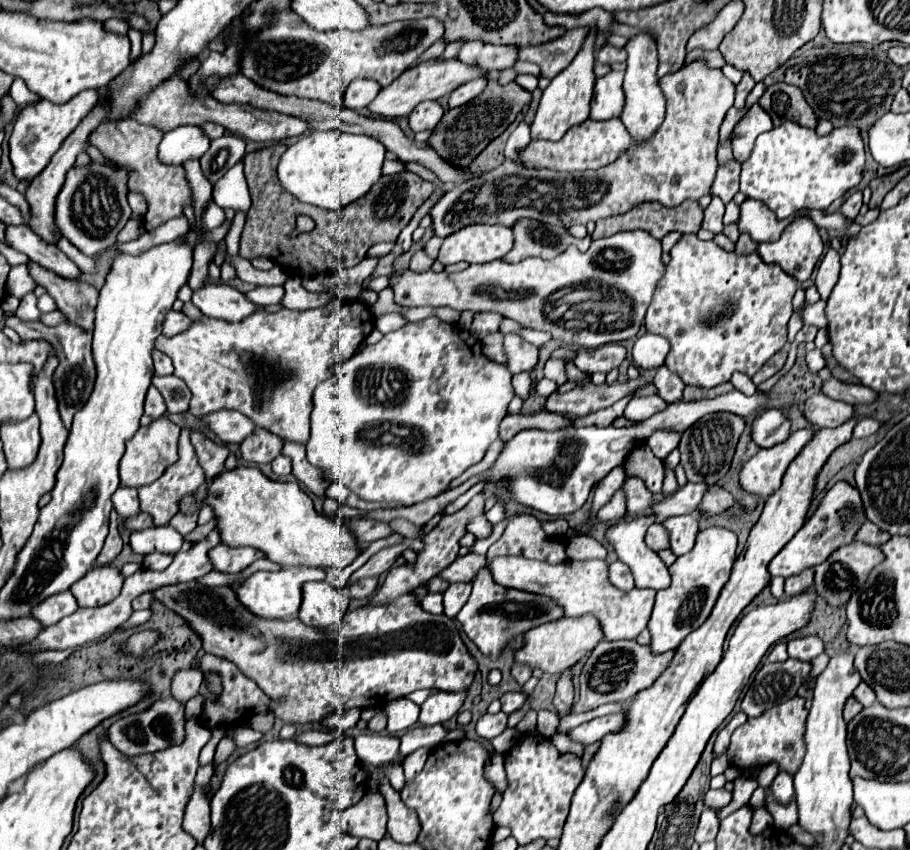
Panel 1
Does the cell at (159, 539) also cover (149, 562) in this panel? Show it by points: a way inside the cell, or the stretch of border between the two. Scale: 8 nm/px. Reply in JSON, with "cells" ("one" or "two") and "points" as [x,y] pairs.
{"cells":"two","points":[[145,555],[152,554],[153,552],[164,552],[165,554],[174,555]]}

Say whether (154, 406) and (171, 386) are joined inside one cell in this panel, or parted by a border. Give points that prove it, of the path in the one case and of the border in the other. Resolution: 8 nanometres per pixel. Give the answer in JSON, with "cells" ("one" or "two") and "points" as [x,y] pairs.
{"cells":"two","points":[[152,385],[155,385],[157,387],[157,390],[159,390],[159,392],[161,393],[161,396],[163,396],[163,400],[165,401],[167,411]]}

